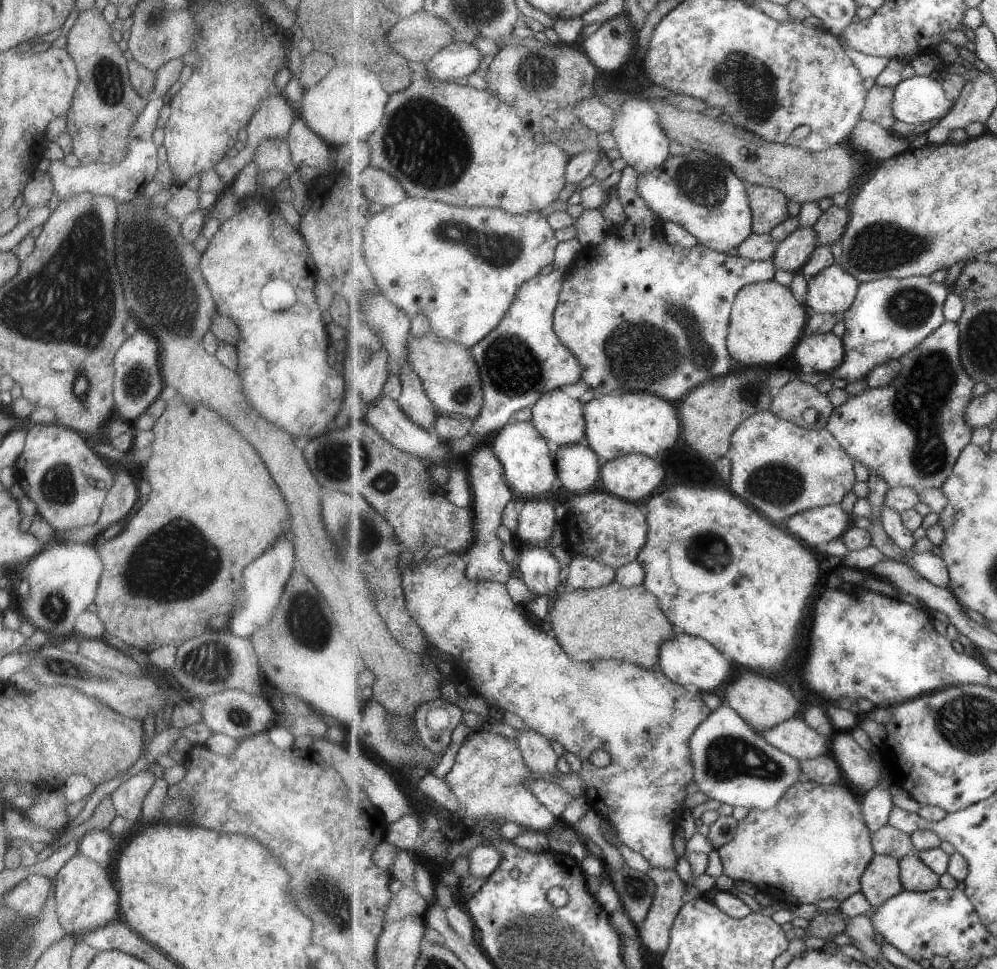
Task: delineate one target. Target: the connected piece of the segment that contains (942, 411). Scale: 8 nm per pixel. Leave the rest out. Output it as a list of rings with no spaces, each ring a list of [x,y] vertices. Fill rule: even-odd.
[[[957,321],[945,322],[899,360],[902,363],[901,373],[892,383],[885,387],[869,387],[857,396],[850,394],[842,406],[834,408],[826,430],[837,438],[853,461],[882,477],[890,489],[939,489],[950,478],[961,452],[972,444],[974,434],[966,413],[972,404],[973,388],[977,382],[970,376],[962,361],[960,325]]]

